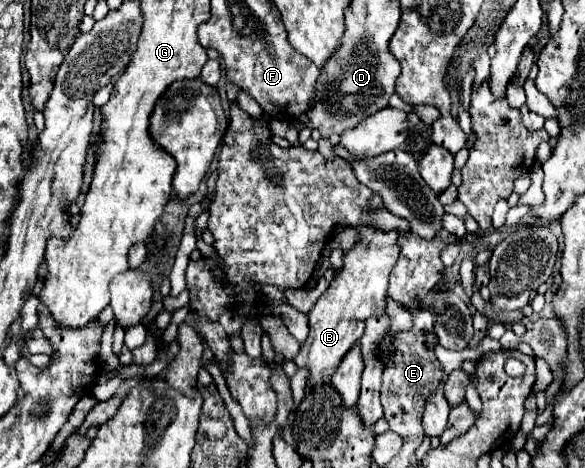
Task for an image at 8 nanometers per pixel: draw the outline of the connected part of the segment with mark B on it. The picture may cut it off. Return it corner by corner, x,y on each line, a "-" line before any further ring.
357,225
353,227
359,233
359,241
353,245
353,249
343,253
343,267
333,275
329,287
323,291
323,295
315,301
315,305
311,307
311,311
307,313
309,317
309,335
307,339
301,343
301,349
297,353
297,357
293,359
297,367
307,367
309,369
309,377
307,377
307,391
315,389
315,387
323,387
331,383
331,375
335,373
339,361
343,359
343,355
359,341
359,337
365,331
365,323
369,317
377,317
383,315
387,309
387,283
389,283
389,271
393,269
393,265
399,259
399,231
379,231
371,225

